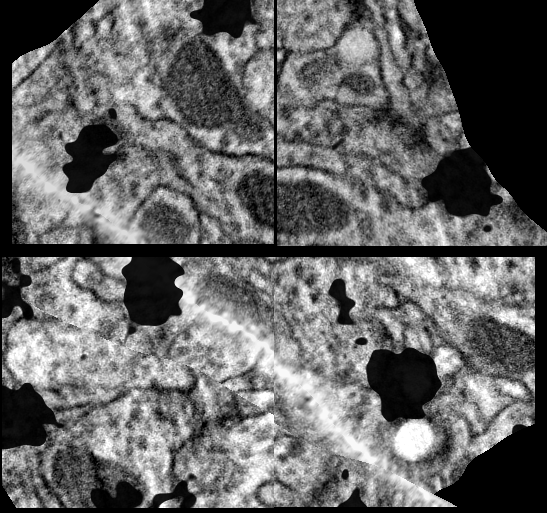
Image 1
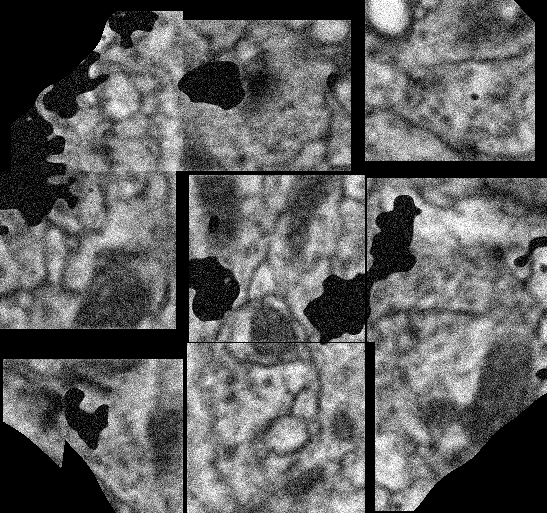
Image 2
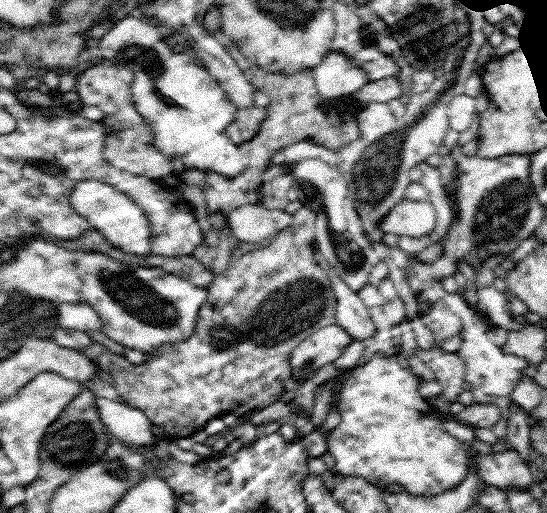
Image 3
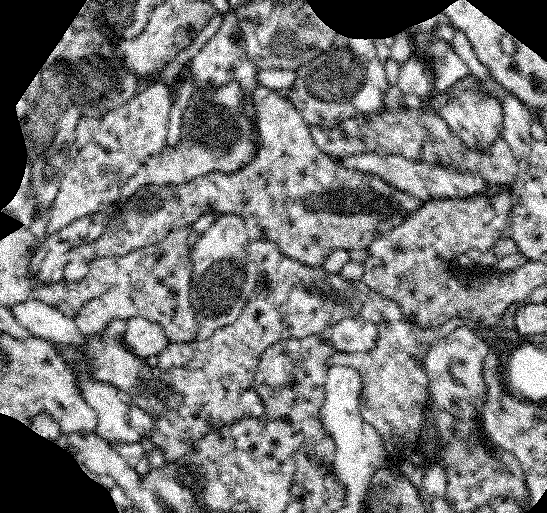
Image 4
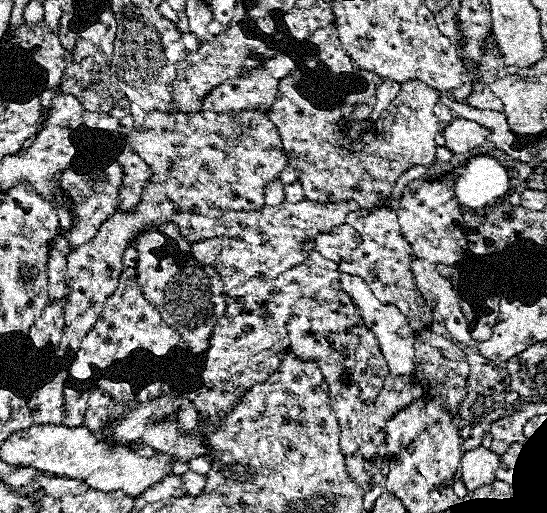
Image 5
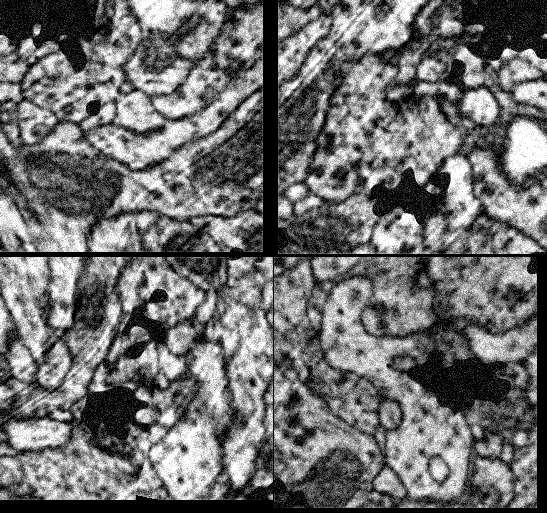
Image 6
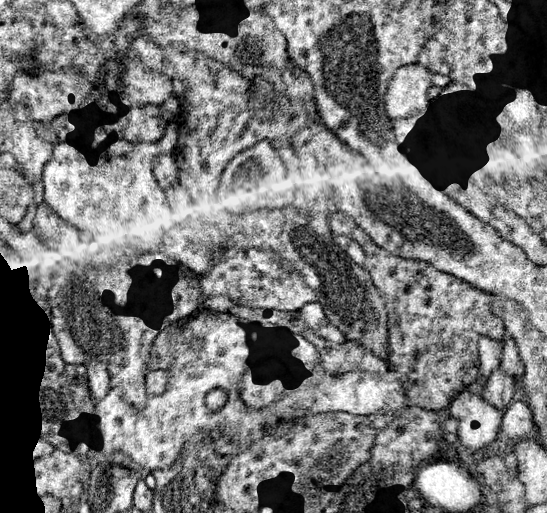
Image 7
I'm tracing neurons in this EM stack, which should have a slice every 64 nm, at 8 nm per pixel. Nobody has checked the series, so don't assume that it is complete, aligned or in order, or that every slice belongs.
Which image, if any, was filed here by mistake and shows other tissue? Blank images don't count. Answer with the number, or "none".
3

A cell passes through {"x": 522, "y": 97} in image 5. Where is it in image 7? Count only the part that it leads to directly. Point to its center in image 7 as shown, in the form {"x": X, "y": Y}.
{"x": 535, "y": 469}

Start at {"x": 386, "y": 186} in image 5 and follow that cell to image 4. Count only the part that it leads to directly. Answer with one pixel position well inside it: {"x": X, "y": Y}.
{"x": 411, "y": 268}

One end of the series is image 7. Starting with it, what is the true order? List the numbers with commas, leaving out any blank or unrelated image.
7, 1, 6, 2, 4, 5

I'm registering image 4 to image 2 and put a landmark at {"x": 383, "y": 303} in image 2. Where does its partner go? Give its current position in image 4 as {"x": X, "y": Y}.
{"x": 268, "y": 393}

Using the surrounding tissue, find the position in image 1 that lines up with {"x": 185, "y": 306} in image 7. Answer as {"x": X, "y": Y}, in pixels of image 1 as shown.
{"x": 185, "y": 428}

